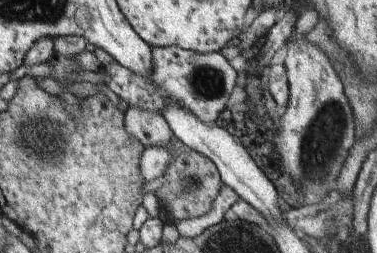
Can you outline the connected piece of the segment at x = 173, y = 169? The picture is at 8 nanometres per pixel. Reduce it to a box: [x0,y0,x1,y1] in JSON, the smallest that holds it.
[154,150,223,225]

